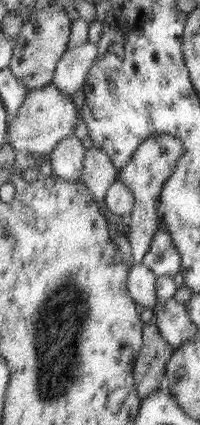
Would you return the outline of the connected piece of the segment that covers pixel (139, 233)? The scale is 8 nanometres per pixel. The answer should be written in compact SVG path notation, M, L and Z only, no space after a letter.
M165 133L151 135L141 143L131 162L118 171L118 180L124 182L134 192L135 197L135 208L131 214L127 235L127 242L131 246L132 261L135 264L144 262L154 236L160 229L162 221L159 220L158 203L162 196L163 186L171 178L177 162L184 152L184 142L176 136Z

